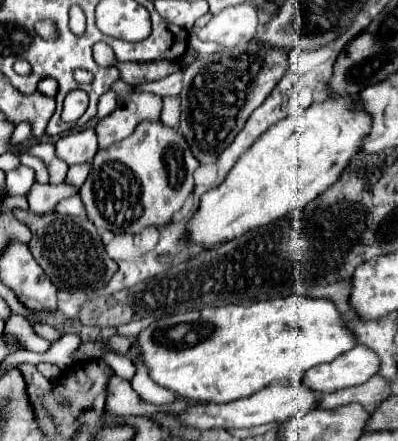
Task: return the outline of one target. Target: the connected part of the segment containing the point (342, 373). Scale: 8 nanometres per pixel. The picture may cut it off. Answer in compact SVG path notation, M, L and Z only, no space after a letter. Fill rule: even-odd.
M356 346L348 350L348 354L336 358L336 362L328 362L324 366L314 366L312 370L308 370L302 384L310 390L316 390L316 394L328 394L342 388L364 384L378 370L380 358L372 354L370 348Z

